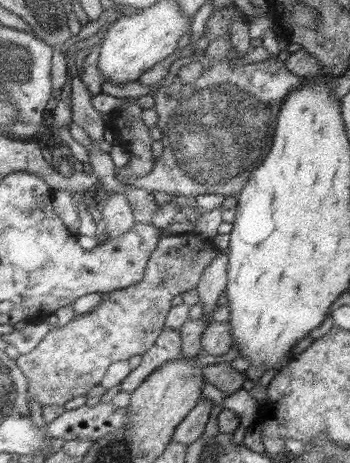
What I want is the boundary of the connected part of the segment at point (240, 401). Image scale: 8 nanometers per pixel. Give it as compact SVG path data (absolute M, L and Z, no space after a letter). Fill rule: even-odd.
M244 388L225 395L222 401L222 407L222 409L228 409L236 413L240 419L239 425L231 434L231 441L236 446L241 445L244 433L248 430L250 425L256 423L262 413L257 408L256 401Z

